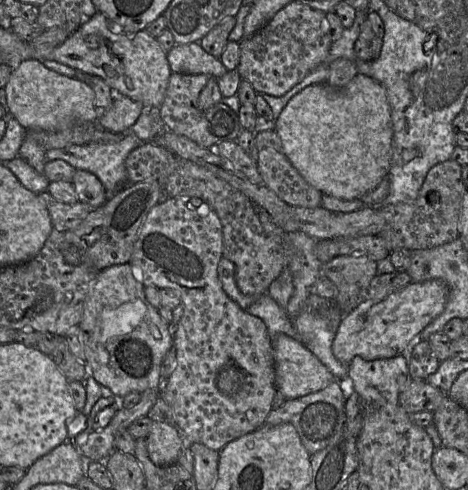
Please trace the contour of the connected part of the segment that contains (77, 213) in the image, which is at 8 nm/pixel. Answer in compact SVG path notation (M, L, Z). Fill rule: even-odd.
M47 190L38 195L47 207L53 228L61 232L76 228L94 210L80 201L74 204L59 202Z

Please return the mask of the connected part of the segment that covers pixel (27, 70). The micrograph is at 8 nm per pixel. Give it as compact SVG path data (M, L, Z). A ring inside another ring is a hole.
M24 60L14 66L4 89L8 112L26 130L60 132L77 124L97 121L100 114L95 106L94 90L88 83L48 69L39 60Z

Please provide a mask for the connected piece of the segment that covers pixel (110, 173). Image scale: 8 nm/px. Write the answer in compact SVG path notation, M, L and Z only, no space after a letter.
M128 131L119 142L87 143L81 146L51 149L45 152L45 156L47 161L61 159L76 170L81 169L96 175L108 196L128 182L125 160L132 150L142 144L140 138Z

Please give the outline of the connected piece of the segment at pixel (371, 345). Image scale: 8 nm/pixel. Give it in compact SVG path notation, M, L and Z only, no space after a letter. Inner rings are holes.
M440 279L411 282L382 300L366 301L345 314L332 345L335 358L348 366L355 356L364 360L388 359L401 355L419 333L445 309L448 285Z

